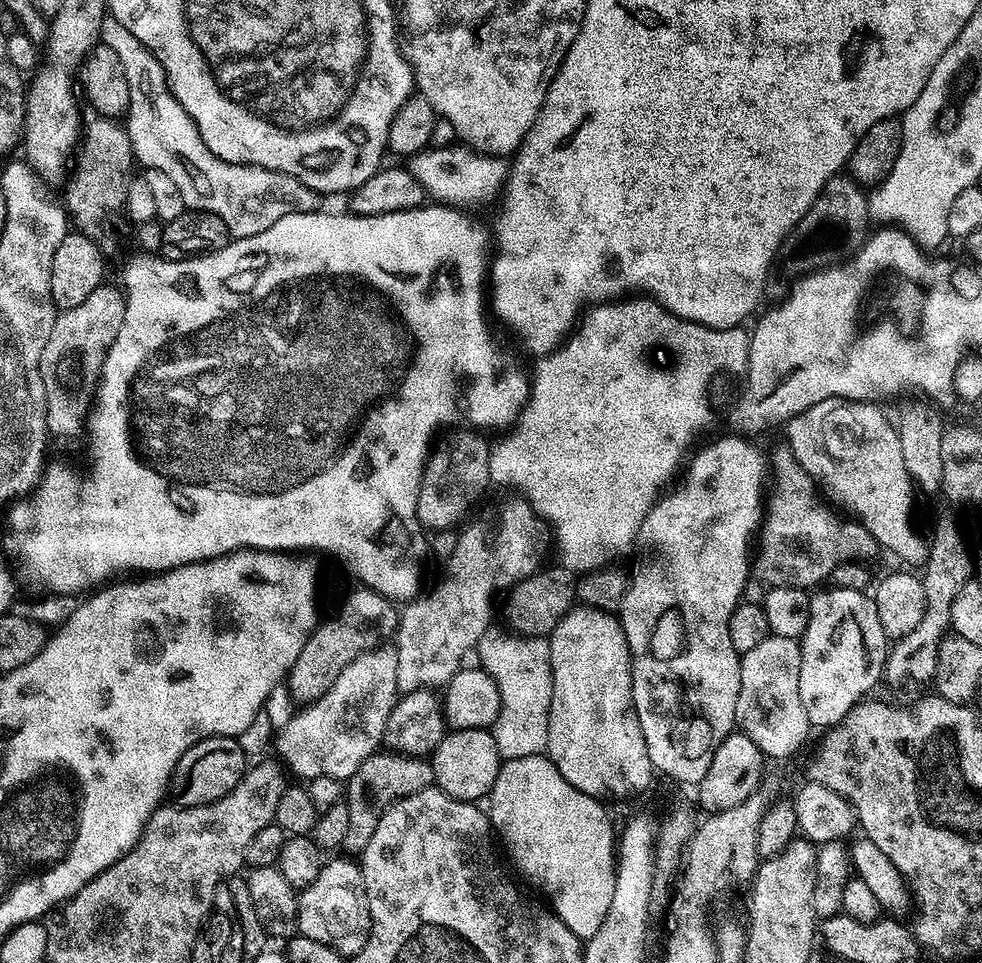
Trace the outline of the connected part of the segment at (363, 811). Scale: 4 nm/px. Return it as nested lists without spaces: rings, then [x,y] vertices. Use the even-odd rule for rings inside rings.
[[[378,750],[346,781],[346,803],[350,810],[350,823],[346,829],[346,838],[342,845],[348,854],[363,853],[370,842],[382,814],[396,800],[403,796],[418,794],[418,790],[433,787],[432,765],[427,759],[419,756],[408,756],[393,750]],[[356,852],[356,853],[352,853]]]

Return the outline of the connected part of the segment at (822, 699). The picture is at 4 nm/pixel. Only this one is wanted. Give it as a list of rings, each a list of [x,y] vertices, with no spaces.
[[[835,586],[820,591],[812,596],[810,622],[799,639],[802,670],[798,674],[798,694],[802,697],[809,725],[813,729],[832,730],[882,680],[890,638],[882,628],[875,599],[867,591]]]

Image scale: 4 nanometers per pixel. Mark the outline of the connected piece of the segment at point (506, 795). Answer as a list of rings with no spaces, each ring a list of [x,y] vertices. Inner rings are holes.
[[[545,763],[544,772],[540,772],[536,776],[536,784],[523,784],[522,781],[516,780],[513,784],[504,784],[503,779],[494,782],[490,793],[490,801],[492,800],[492,808],[490,807],[490,819],[495,832],[500,840],[504,843],[504,848],[508,851],[508,856],[512,859],[512,864],[545,896],[543,899],[547,901],[556,917],[560,919],[573,934],[580,937],[581,941],[587,942],[591,936],[598,934],[598,930],[602,926],[602,922],[606,918],[606,914],[610,910],[610,902],[614,898],[614,882],[616,881],[616,861],[618,859],[618,832],[612,829],[612,820],[608,817],[608,812],[601,801],[595,800],[590,794],[582,794],[582,790],[578,790],[574,786],[570,786],[570,782],[566,782],[566,778],[562,778],[562,774],[552,763]]]

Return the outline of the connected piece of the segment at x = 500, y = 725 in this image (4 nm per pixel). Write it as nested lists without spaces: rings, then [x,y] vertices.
[[[509,637],[498,640],[485,638],[478,645],[479,667],[496,679],[503,704],[490,731],[505,761],[524,760],[527,756],[543,757],[548,750],[548,715],[552,701],[550,646],[544,638]]]

